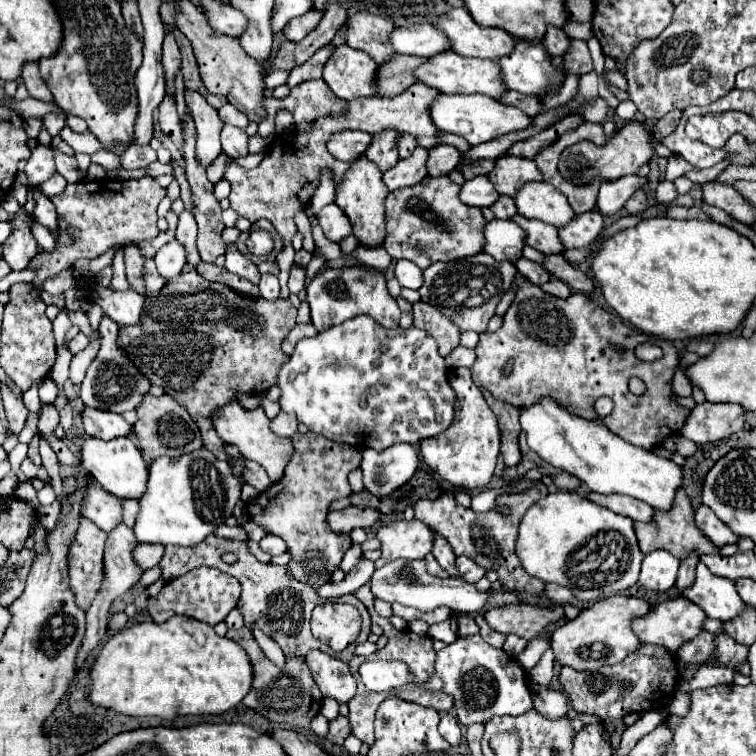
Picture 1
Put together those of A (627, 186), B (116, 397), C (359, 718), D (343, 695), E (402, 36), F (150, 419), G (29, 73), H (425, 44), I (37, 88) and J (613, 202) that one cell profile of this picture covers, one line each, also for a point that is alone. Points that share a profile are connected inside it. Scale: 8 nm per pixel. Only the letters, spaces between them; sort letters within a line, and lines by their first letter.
A J
B
C
D
E H
F
G I

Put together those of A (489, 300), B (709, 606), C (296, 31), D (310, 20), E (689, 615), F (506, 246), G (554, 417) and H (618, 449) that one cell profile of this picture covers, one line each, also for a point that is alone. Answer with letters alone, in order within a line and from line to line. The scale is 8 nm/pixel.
A
B
C D
E
F
G H

